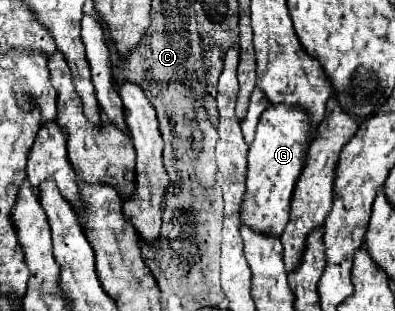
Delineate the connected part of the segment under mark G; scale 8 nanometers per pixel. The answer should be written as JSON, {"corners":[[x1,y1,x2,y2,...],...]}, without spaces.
{"corners":[[272,105,258,121,254,143,248,153,246,193,240,207,240,219,256,233,280,237,290,215,290,199,296,179,304,167,304,153,310,139,308,115,300,107]]}

